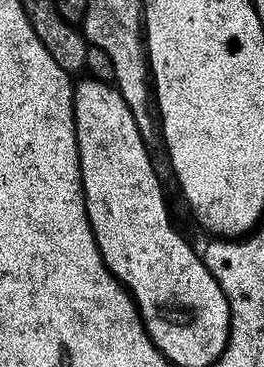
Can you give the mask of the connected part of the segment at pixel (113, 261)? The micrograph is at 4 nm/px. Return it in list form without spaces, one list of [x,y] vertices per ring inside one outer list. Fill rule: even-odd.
[[[83,78],[79,85],[74,85],[73,99],[75,102],[75,125],[77,126],[77,146],[79,147],[79,169],[83,179],[83,201],[89,214],[91,229],[95,235],[97,246],[101,250],[101,258],[105,266],[115,276],[115,279],[130,292],[135,304],[139,307],[139,314],[143,325],[147,327],[149,338],[160,350],[167,348],[216,348],[222,349],[225,344],[225,318],[230,317],[231,307],[227,301],[225,290],[213,278],[213,274],[207,268],[207,263],[203,261],[202,255],[187,245],[187,240],[175,229],[175,224],[171,221],[171,212],[167,209],[167,196],[163,193],[163,184],[159,181],[159,172],[155,169],[155,164],[151,161],[152,149],[141,138],[141,130],[137,130],[137,122],[133,118],[133,110],[129,110],[129,102],[121,98],[118,88],[114,83],[106,84],[103,81],[92,78]]]

